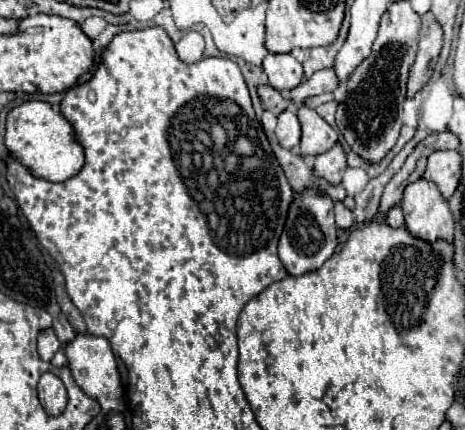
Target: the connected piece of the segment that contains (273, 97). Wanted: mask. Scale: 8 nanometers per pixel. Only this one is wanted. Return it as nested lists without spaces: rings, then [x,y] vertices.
[[[261,85],[261,87],[257,89],[257,93],[259,93],[259,97],[261,97],[265,109],[271,111],[271,113],[275,113],[275,115],[283,113],[283,111],[289,107],[289,101],[283,99],[281,93],[275,91],[271,85]]]

